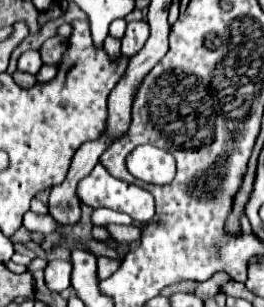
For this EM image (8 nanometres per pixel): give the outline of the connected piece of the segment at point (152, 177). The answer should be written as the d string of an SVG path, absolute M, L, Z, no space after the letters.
M145 144L129 154L127 170L143 182L168 184L175 178L176 162L170 152Z

